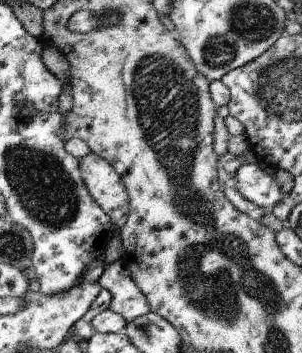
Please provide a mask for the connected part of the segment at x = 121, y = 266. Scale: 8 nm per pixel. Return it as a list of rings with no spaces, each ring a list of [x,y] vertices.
[[[125,260],[106,265],[99,284],[112,294],[109,309],[119,313],[127,322],[151,311],[146,296],[133,280]]]

